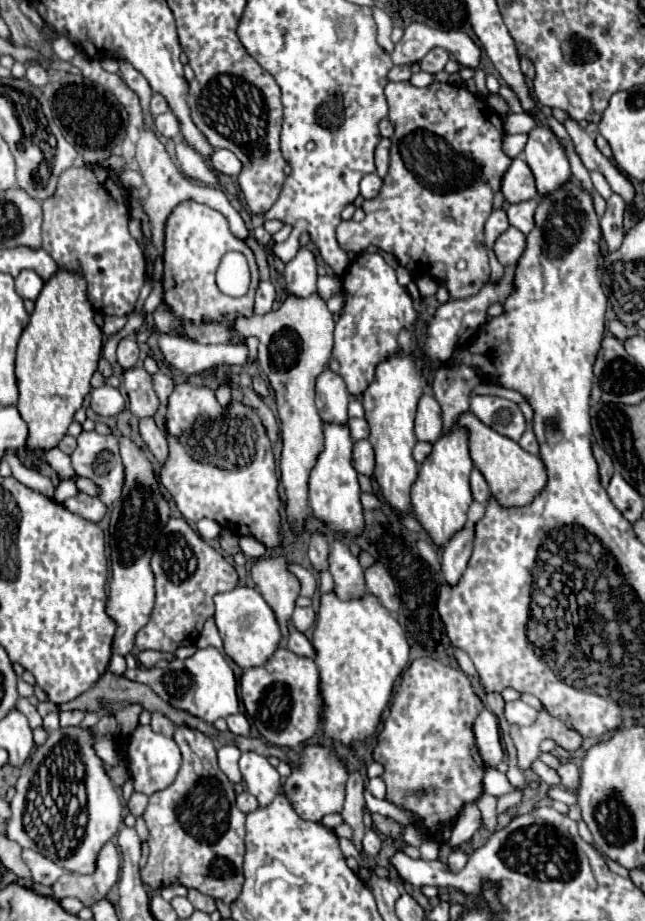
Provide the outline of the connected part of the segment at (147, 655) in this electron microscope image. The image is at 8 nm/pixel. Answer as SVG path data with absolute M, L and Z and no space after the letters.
M146 650L146 652L140 652L138 660L140 660L146 668L152 668L158 660L164 660L166 656L174 656L174 654L168 654L168 652L156 652L156 650Z

